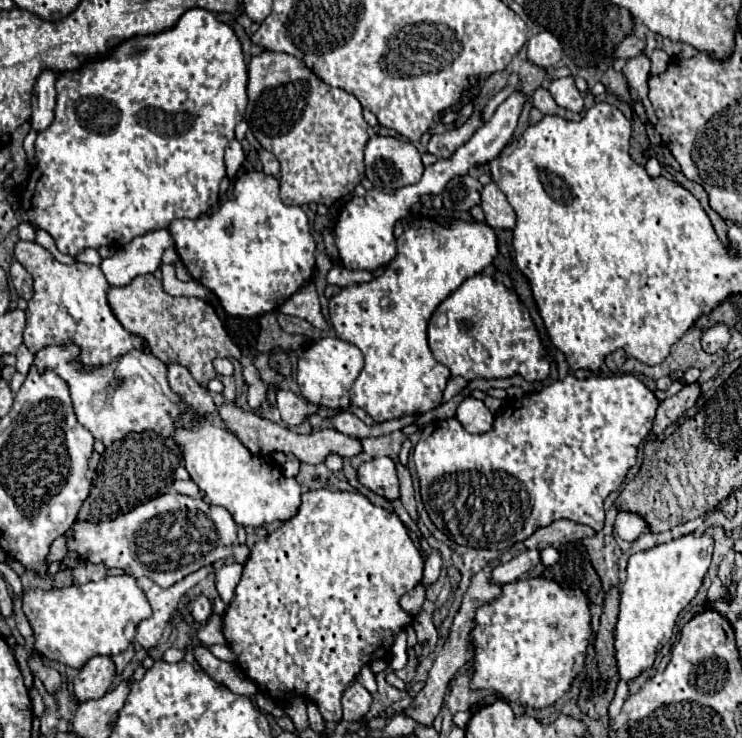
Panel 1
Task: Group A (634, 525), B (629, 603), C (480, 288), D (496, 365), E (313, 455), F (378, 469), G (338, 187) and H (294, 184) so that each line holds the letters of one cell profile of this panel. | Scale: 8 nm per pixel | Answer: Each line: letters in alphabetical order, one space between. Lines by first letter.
A
B
C D
E
F
G H

